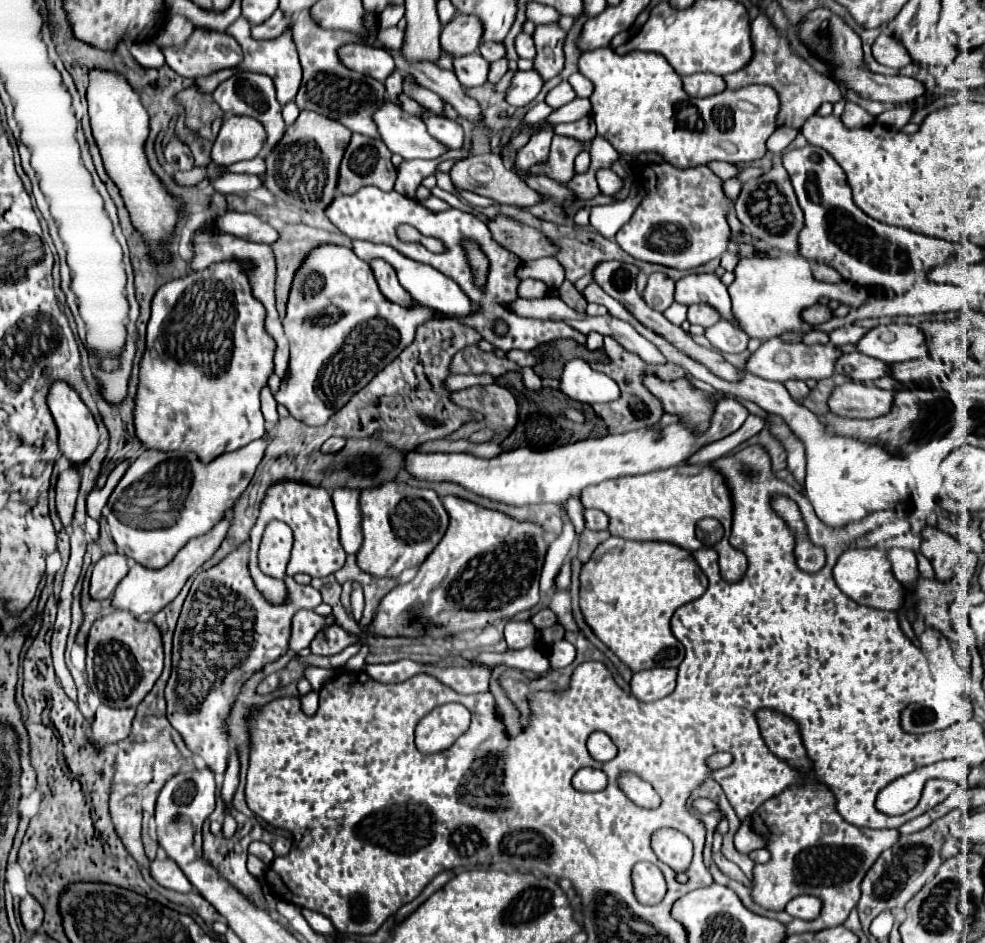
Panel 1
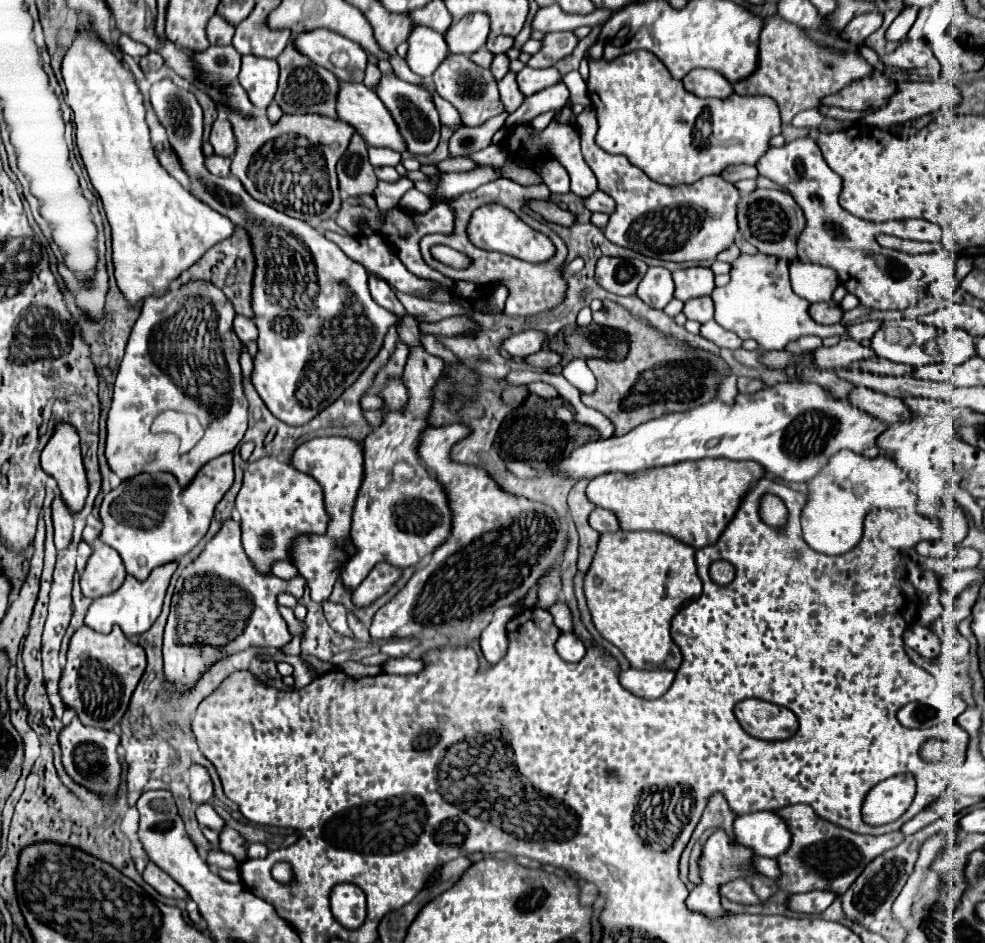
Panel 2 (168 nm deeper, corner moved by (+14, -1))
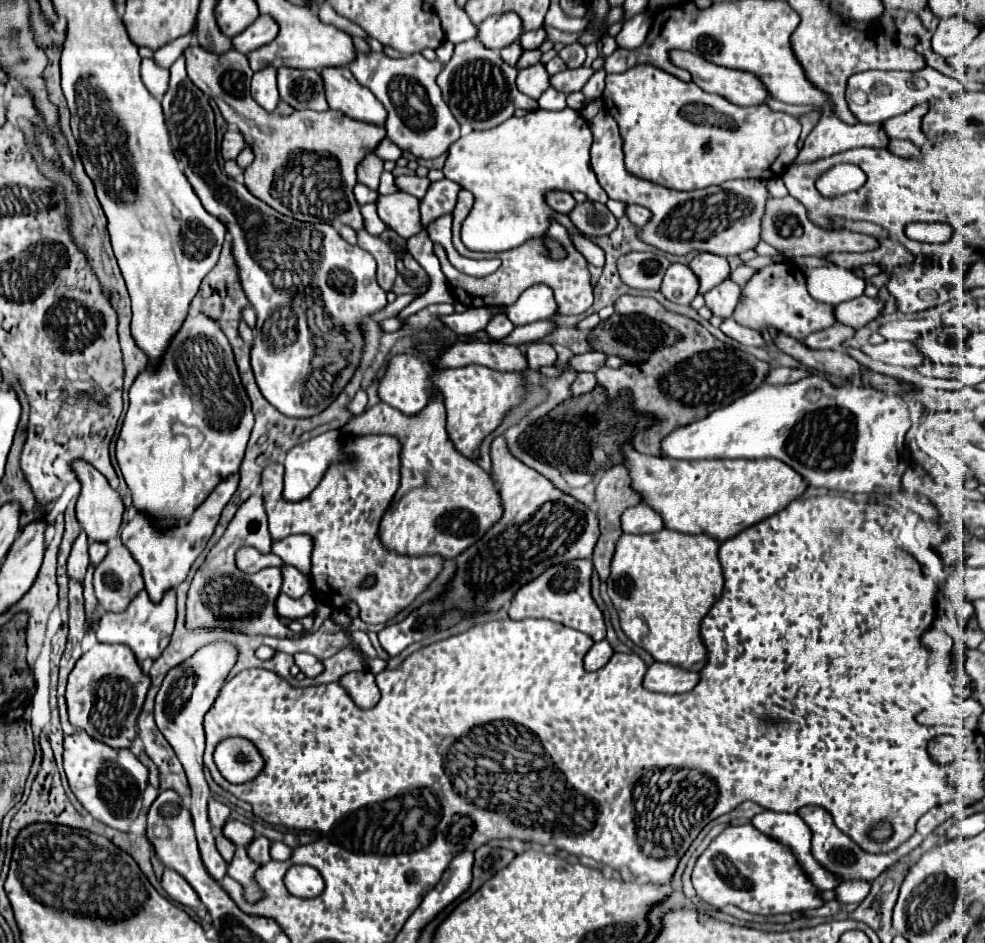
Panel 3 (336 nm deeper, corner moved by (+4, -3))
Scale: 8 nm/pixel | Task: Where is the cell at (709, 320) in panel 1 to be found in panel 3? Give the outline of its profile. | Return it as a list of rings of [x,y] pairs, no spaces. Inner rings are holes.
[[[730,278],[704,294],[706,306],[712,310],[714,316],[720,316],[720,318],[732,316],[736,304],[738,304],[738,298],[740,298],[740,286],[734,284]]]

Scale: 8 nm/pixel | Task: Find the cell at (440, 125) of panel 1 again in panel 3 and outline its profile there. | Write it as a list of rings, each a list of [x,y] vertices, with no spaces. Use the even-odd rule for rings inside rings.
[[[358,52],[358,58],[348,68],[352,70],[354,78],[386,106],[386,132],[398,148],[412,152],[416,158],[438,158],[454,140],[460,138],[460,126],[442,100],[440,88],[436,84],[436,76],[442,68],[438,60],[430,62],[420,54],[392,60],[386,54],[372,52],[364,56]]]

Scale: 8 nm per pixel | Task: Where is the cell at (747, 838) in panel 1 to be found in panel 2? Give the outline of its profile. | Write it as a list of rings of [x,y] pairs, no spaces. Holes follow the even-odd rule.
[[[776,812],[740,814],[734,822],[734,836],[740,844],[766,858],[782,856],[792,844],[792,834]]]

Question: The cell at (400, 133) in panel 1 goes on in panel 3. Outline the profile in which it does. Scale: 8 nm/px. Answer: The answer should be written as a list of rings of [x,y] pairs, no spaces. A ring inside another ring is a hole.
[[[324,68],[322,78],[332,110],[340,110],[360,122],[386,124],[386,108],[378,104],[378,98],[368,88],[354,80],[348,68]]]

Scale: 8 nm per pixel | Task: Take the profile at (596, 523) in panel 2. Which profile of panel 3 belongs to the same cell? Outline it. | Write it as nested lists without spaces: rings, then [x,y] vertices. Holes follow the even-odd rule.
[[[644,504],[626,508],[620,520],[622,520],[622,532],[628,532],[628,534],[648,534],[648,532],[662,530],[660,516]]]

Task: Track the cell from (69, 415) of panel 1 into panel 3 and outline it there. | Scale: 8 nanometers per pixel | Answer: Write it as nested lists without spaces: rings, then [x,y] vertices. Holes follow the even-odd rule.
[[[74,460],[70,464],[70,468],[74,470],[76,478],[80,480],[82,484],[82,490],[80,490],[80,498],[76,502],[76,518],[80,522],[80,526],[84,528],[84,532],[88,534],[90,540],[100,540],[100,542],[106,542],[110,538],[114,538],[118,534],[118,526],[120,526],[120,520],[122,520],[122,512],[124,512],[124,504],[118,496],[116,490],[110,488],[108,480],[98,474],[90,464],[86,464],[84,460]]]

